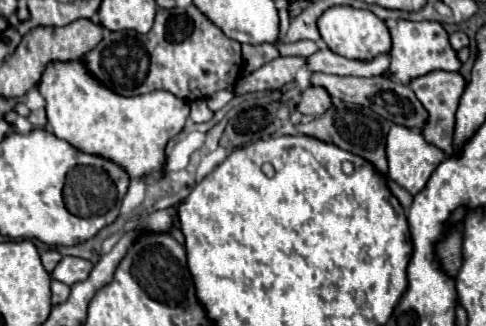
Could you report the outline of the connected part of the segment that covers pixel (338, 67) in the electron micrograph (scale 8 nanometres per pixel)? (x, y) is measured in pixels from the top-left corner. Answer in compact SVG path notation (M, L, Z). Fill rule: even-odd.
M326 48L308 56L308 68L312 72L336 76L382 76L388 70L388 66L390 66L388 54L380 54L372 60L350 60Z

